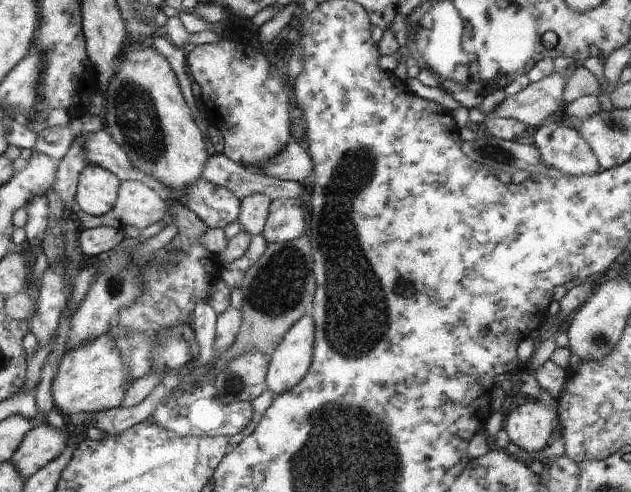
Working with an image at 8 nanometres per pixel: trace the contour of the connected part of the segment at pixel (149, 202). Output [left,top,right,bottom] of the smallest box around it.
[76,180,168,231]

